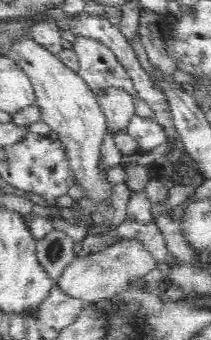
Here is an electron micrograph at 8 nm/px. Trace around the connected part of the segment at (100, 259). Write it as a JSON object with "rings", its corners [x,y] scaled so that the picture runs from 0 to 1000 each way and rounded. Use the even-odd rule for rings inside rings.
{"rings":[[[654,700],[588,703],[526,715],[483,738],[355,756],[346,771],[308,785],[270,835],[327,871],[474,894],[602,859],[630,832],[744,788],[744,768]]]}

